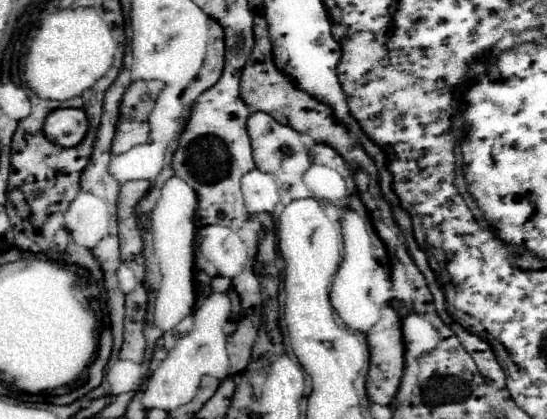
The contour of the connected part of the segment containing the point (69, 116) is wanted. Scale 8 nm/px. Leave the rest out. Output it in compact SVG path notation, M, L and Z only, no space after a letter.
M54 109L44 121L44 135L60 147L78 145L88 129L82 109Z

